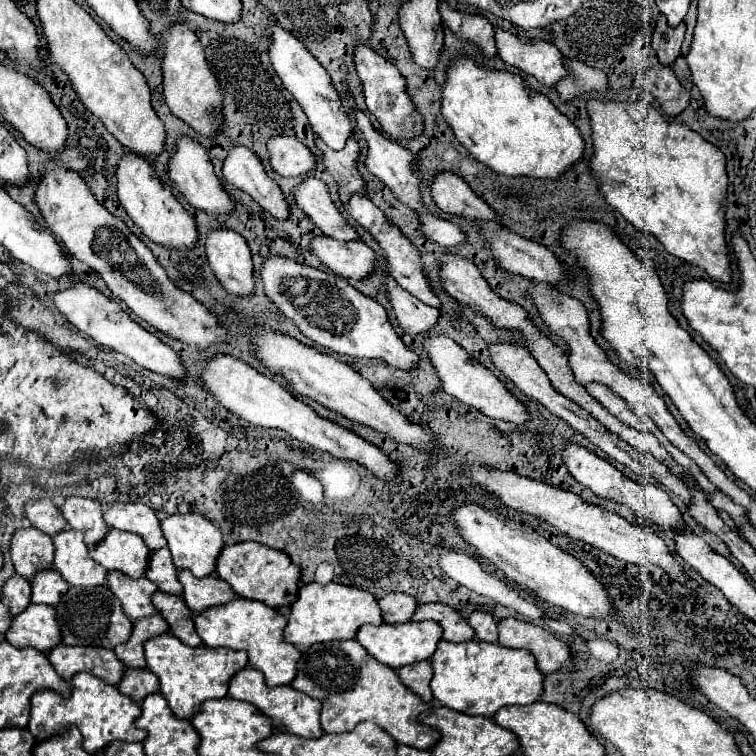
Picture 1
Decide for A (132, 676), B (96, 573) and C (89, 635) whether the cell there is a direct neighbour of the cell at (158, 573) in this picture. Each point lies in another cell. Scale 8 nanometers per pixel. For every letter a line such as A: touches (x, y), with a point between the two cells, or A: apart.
A: apart
B: apart
C: apart

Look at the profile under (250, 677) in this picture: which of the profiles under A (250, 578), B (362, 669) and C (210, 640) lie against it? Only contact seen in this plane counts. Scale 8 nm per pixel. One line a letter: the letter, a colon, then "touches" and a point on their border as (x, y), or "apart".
A: apart
B: touches (312, 698)
C: touches (264, 679)

